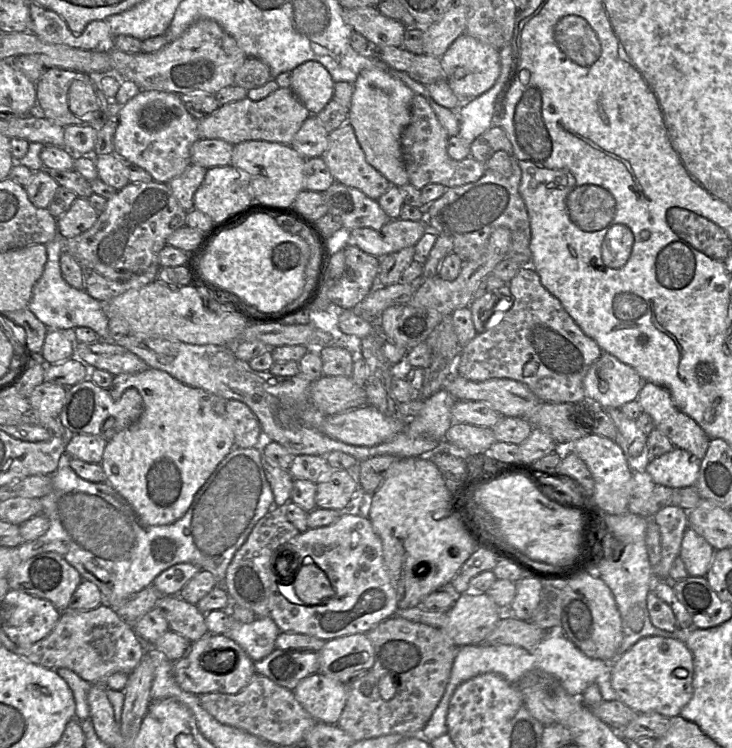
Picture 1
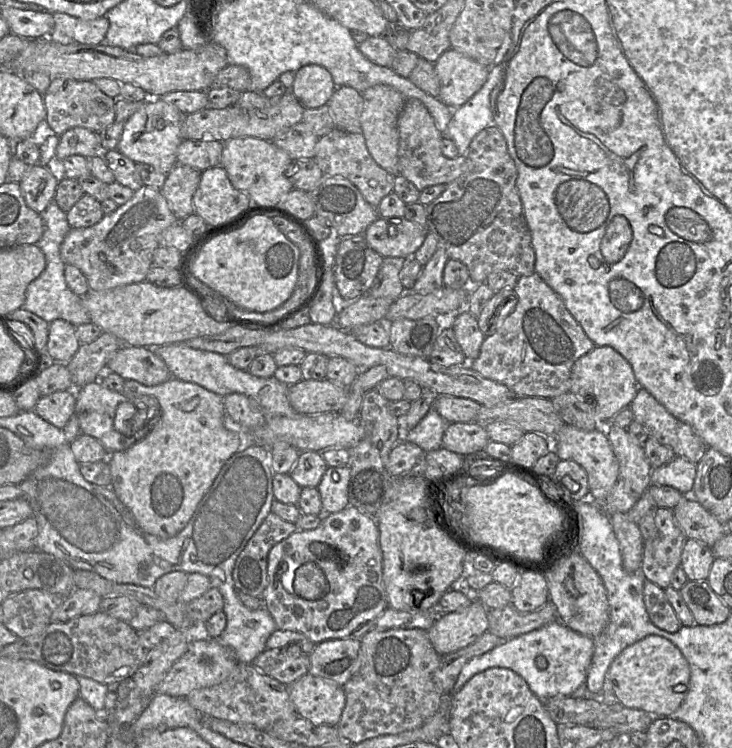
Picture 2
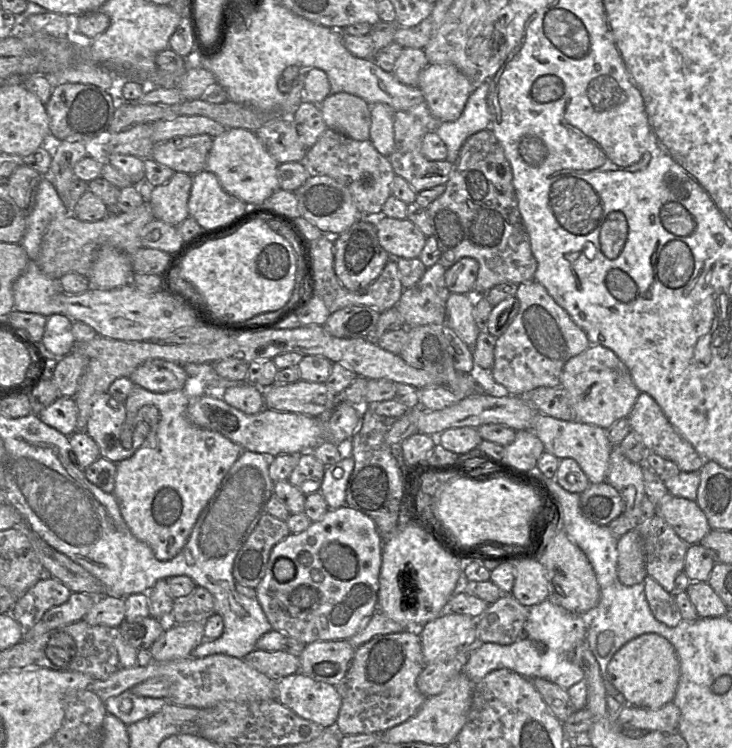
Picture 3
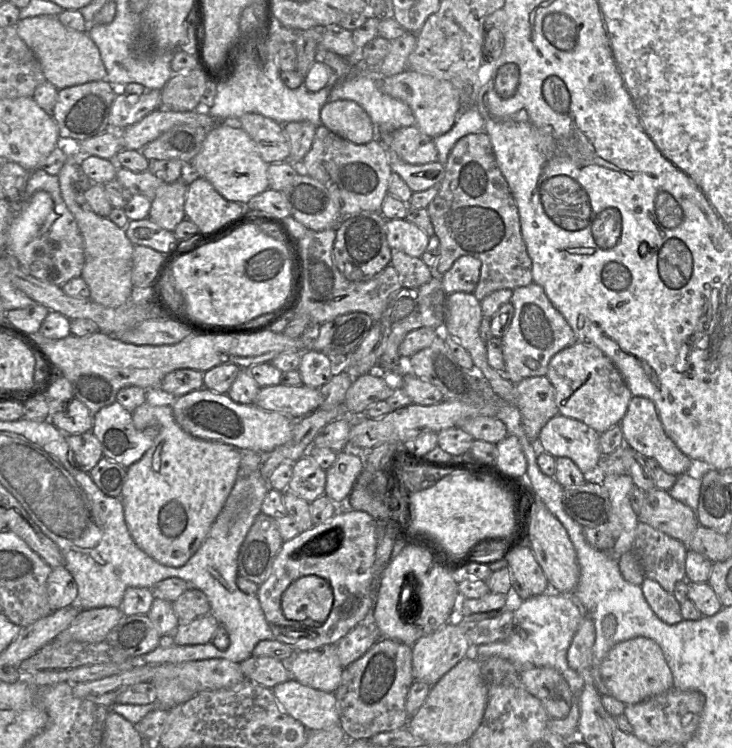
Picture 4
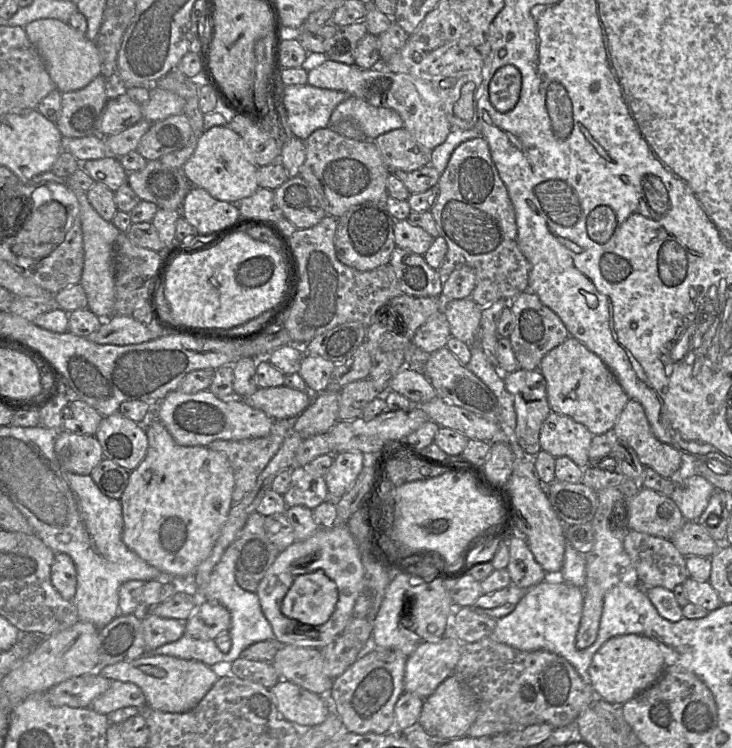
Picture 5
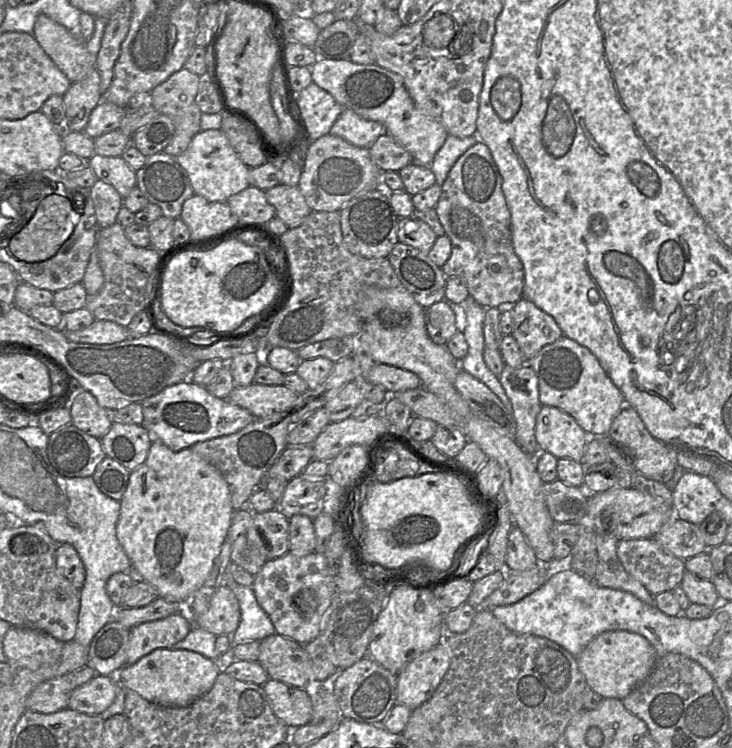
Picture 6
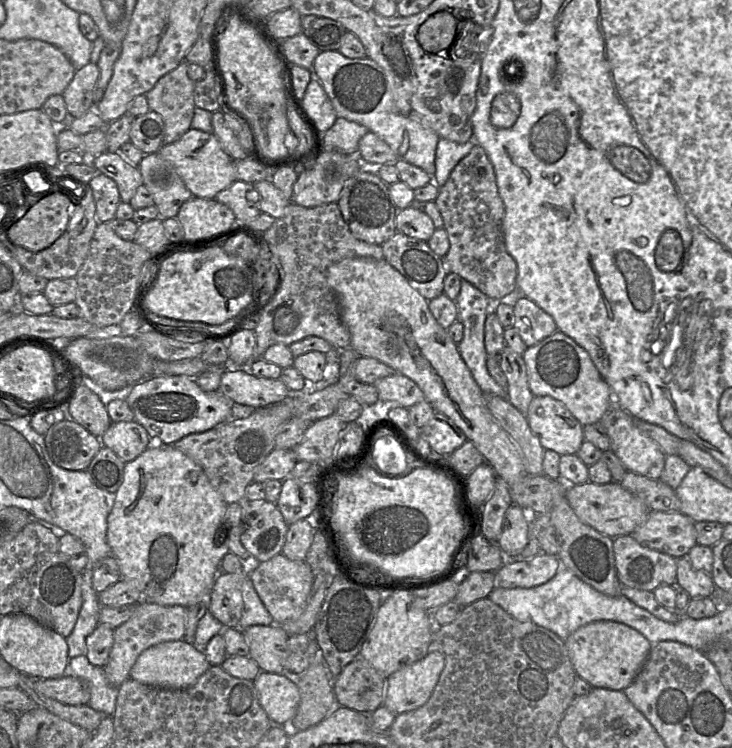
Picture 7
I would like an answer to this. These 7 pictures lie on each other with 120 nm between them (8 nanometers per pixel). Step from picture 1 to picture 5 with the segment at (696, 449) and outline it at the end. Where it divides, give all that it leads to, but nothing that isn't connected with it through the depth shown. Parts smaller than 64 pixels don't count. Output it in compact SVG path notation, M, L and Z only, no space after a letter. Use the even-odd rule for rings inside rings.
M629 399L611 434L615 439L627 442L644 467L653 469L664 478L675 478L681 466L681 452L657 439L638 401Z

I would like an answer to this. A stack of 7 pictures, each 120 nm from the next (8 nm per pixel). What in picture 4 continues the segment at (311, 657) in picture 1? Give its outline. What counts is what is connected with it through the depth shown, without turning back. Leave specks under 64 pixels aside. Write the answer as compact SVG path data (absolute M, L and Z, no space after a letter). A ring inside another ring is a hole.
M252 655L239 664L246 679L270 689L291 678L286 661L272 657Z

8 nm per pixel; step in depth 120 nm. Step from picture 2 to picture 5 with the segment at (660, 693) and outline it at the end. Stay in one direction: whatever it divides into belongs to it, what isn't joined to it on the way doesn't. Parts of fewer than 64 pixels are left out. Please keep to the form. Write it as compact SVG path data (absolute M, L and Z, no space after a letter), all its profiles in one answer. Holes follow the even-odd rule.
M627 634L605 642L594 654L588 672L595 695L622 706L657 682L665 669L663 653L654 640L643 635Z

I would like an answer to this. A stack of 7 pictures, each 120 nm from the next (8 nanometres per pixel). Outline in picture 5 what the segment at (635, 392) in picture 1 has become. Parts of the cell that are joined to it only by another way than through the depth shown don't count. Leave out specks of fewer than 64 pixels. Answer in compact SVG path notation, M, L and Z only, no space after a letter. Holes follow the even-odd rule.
M569 336L543 357L538 369L546 380L551 411L583 424L593 435L611 434L630 398L612 371L595 353L576 338Z

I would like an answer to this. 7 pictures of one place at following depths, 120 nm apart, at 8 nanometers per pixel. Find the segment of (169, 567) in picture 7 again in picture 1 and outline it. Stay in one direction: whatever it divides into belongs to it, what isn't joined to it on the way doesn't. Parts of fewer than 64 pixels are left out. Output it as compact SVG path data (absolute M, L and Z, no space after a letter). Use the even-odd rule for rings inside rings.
M151 367L138 373L122 373L114 376L113 383L109 391L114 400L119 400L123 393L129 388L135 388L141 394L145 406L144 411L136 422L118 431L107 442L103 459L100 464L106 474L106 481L129 502L143 524L149 526L172 524L184 516L190 508L197 492L212 475L218 464L230 453L230 451L233 450L233 448L235 448L234 432L231 428L231 422L225 408L227 400L217 395L210 394L201 388L188 386L167 372Z

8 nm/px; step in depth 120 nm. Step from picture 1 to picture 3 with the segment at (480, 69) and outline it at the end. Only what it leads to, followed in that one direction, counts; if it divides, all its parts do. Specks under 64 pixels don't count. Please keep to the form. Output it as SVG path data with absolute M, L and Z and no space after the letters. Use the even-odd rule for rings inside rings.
M429 63L420 73L417 87L421 90L430 113L439 121L458 119L466 102L475 89L470 79L451 64Z

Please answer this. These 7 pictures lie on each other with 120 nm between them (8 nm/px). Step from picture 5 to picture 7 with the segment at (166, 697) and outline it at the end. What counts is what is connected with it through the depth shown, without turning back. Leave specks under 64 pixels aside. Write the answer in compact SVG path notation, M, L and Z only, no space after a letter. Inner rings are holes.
M185 640L165 642L141 653L130 672L130 678L151 687L183 690L194 685L210 666L204 652L193 644Z

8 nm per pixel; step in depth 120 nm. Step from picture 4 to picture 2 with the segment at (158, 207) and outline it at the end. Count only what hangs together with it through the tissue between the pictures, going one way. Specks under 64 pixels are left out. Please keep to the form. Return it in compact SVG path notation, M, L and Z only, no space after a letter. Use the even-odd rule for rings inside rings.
M177 164L167 174L161 192L179 222L195 212L193 196L200 183L201 172L190 166Z

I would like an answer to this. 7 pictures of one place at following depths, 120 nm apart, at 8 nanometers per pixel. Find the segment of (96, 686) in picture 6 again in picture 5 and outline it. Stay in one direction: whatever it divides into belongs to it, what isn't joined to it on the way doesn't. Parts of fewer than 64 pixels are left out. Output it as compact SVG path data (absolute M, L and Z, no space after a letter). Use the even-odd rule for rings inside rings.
M112 680L109 689L89 707L97 713L107 715L123 707L143 708L146 705L145 695L136 684Z

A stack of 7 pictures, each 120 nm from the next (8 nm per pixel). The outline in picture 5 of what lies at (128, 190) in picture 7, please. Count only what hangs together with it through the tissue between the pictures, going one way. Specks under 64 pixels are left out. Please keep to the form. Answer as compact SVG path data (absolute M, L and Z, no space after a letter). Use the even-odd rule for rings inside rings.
M113 155L88 160L82 163L82 167L95 182L103 183L113 192L128 183L128 172L120 163L119 158Z

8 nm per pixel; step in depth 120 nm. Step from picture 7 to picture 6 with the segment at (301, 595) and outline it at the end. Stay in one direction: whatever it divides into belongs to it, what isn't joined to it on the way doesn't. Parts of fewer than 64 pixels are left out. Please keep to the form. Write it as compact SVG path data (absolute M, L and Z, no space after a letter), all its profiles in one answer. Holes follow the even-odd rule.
M316 551L304 556L288 552L282 557L268 560L255 576L252 589L258 603L270 617L276 633L302 645L321 634L322 616L337 592L336 577L330 575L325 555ZM305 588L314 591L318 599L318 607L312 615L302 615L295 606L294 596Z

